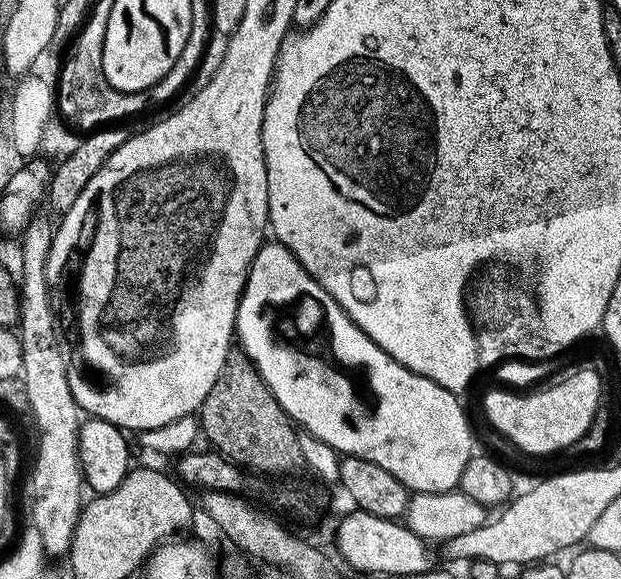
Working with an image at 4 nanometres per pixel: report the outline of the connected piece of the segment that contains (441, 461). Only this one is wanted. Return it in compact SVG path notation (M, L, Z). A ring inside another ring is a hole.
M262 242L261 247L257 250L253 264L249 267L249 277L245 280L245 287L241 291L241 299L237 302L235 335L240 346L256 365L267 389L271 389L271 393L275 393L275 401L279 401L279 405L302 432L319 437L319 441L327 441L327 445L331 445L331 449L335 449L342 456L353 455L356 459L366 459L368 463L374 463L387 469L387 473L394 475L404 487L409 488L413 493L452 491L460 484L463 469L470 457L475 454L473 431L469 428L469 419L465 416L460 401L457 400L460 398L454 392L435 385L435 381L417 375L411 369L399 365L399 361L395 361L383 349L379 349L379 345L375 345L375 341L371 341L371 337L367 337L367 333L363 333L363 329L359 329L359 325L355 325L355 321L351 321L351 317L347 317L344 309L317 284L315 277L311 277L311 273L307 273L307 269L303 269L303 265L299 265L297 258L279 242Z

